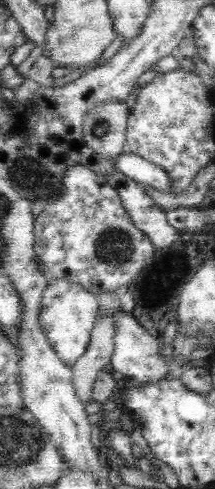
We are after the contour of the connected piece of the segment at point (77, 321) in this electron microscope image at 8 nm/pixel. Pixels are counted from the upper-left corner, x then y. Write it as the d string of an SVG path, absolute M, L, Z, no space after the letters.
M49 277L40 316L41 326L44 327L49 344L67 366L72 367L88 349L92 330L99 316L98 308L98 299L94 294L81 289L77 284Z

